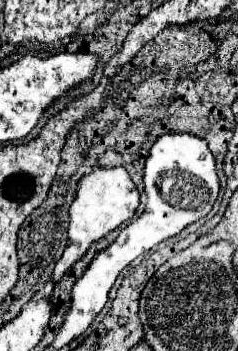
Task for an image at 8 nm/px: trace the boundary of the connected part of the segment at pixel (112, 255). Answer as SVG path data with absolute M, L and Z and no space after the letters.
M164 134L154 142L146 160L144 186L148 196L144 214L138 220L132 220L132 224L120 232L118 240L94 258L84 276L74 284L72 306L64 324L58 328L58 334L84 334L108 302L108 292L114 286L118 274L130 262L134 262L140 254L148 252L156 244L180 234L186 226L198 222L212 210L220 194L216 158L208 150L204 138L192 134Z

